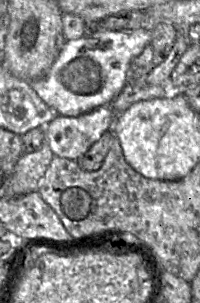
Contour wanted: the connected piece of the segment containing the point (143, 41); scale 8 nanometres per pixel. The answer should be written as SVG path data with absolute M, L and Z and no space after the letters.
M93 30L76 40L67 40L48 74L30 82L39 97L57 115L79 116L110 104L130 81L132 60L150 45L151 30Z

